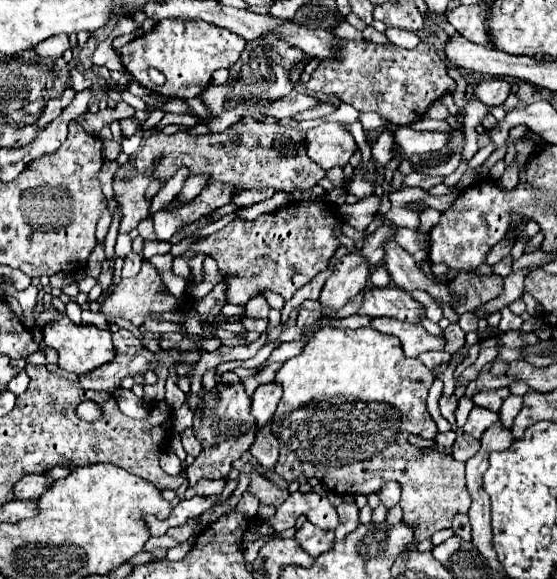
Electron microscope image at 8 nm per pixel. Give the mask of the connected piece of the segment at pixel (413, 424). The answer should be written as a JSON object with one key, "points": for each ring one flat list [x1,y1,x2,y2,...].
{"points":[[323,327,317,331,317,335,305,343,303,351,289,359,275,375,275,383,283,387,283,399,279,401,279,407,277,407,277,413,273,417,273,423,271,423,271,433,277,437,279,441,279,459,277,459,277,465,275,465,275,473,281,475,287,483,291,481,297,481,299,477,317,477,329,491,333,493,339,493,339,495,373,495,373,493,379,493,379,489,389,483,389,481,397,481,401,485,401,498,399,505,403,509,403,523,405,525,411,525,413,527,413,543,409,545,409,549,405,551,413,551,423,539,429,539,435,531,439,529,445,529,445,527,451,527,451,521,453,521,453,515,457,513,467,513,469,505,471,505,471,495,465,487,465,465,461,461,455,461,453,455,447,455,445,451,433,451,429,447,425,449,417,449,413,447,411,443,407,445,407,459,401,459,399,461,399,441,407,441,409,435,435,435,437,433,437,425,435,421,431,419,429,411,427,411,427,393,433,385,435,377,433,373,419,361,419,359,409,359,403,355,401,351,401,345,399,345,399,339,397,337,391,337,391,335,385,335,381,331,375,331,371,327,361,327,361,329,335,329,335,327]]}

